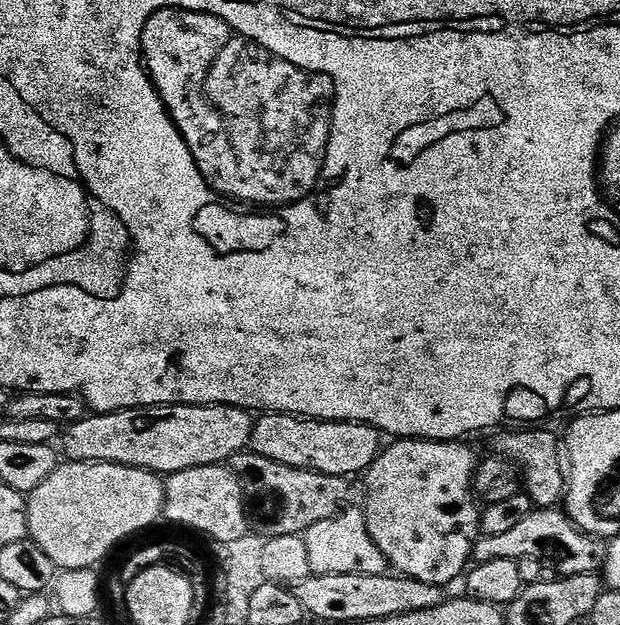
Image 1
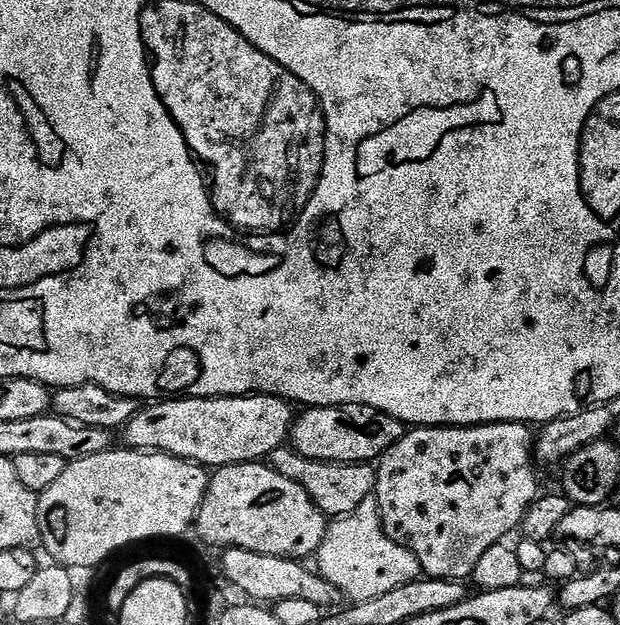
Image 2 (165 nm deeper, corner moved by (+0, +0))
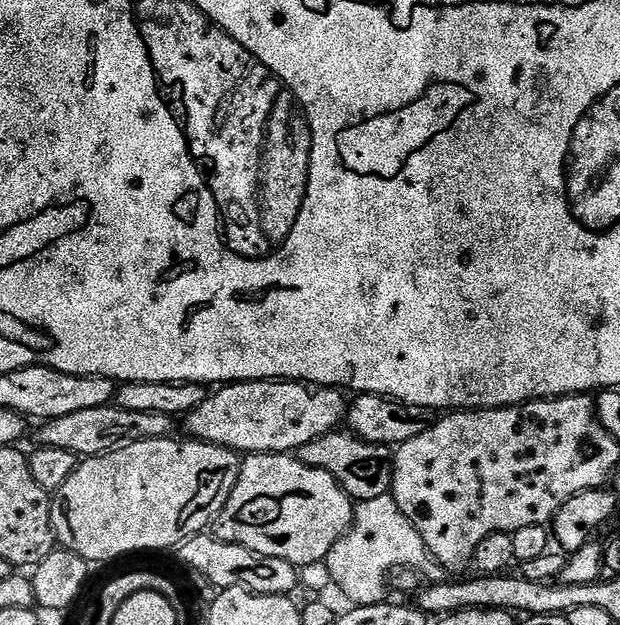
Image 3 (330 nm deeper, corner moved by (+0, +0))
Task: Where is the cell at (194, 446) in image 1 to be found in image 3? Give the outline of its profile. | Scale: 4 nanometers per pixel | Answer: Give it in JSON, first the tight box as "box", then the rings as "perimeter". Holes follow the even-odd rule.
{"box":[182,380,346,454],"perimeter":[[[245,380],[235,384],[225,384],[217,387],[205,400],[202,406],[198,406],[183,417],[182,424],[189,437],[194,440],[202,440],[205,444],[217,444],[223,448],[229,448],[231,452],[239,452],[241,454],[255,454],[258,452],[282,452],[285,454],[295,453],[302,446],[306,446],[306,442],[314,442],[314,438],[322,438],[322,434],[337,431],[341,427],[342,421],[346,416],[346,399],[345,393],[339,388],[317,388],[309,387],[306,384],[297,384],[294,380]]]}

